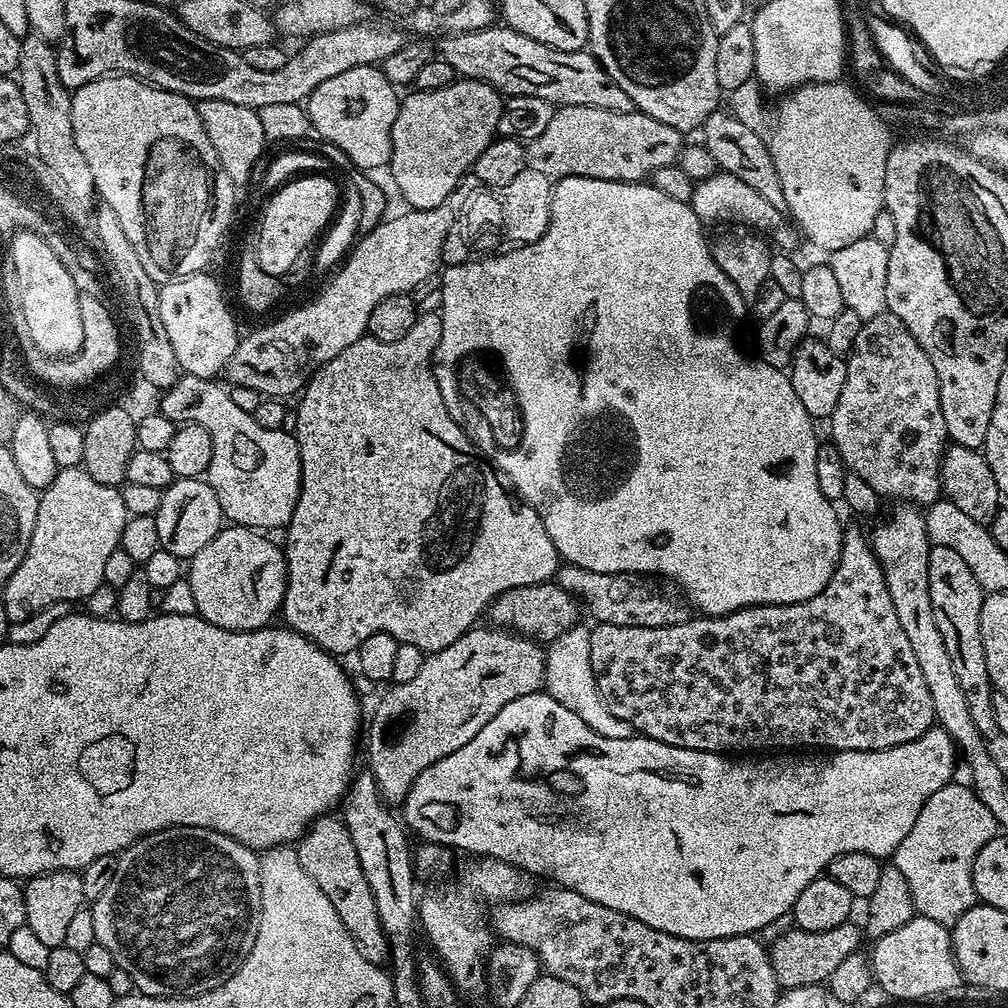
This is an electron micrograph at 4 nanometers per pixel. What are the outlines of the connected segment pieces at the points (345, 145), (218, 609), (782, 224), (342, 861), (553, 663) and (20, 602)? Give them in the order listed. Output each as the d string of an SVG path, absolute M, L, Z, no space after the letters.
M366 65L346 70L328 78L313 90L306 101L308 118L325 143L336 145L346 152L351 165L364 171L391 161L392 128L397 120L400 94L395 85L385 78L383 69Z
M239 526L221 527L220 533L215 536L206 546L202 546L202 550L198 550L198 554L194 554L186 564L186 579L190 584L191 593L194 594L194 606L196 607L195 615L200 616L206 622L210 622L219 628L225 628L228 632L252 632L256 628L263 628L273 623L272 615L281 611L284 603L284 591L286 590L286 582L288 581L288 571L286 570L286 562L284 561L284 550L279 543L276 544L272 540L267 540L267 535L261 534L254 528L242 528Z
M718 170L710 178L697 181L693 185L690 203L692 212L699 217L701 223L708 224L708 222L716 220L720 222L744 222L745 227L768 235L771 241L774 244L776 242L777 246L780 247L777 249L784 252L794 251L792 249L797 246L798 242L800 243L799 231L789 223L785 213L778 211L761 194L728 172Z
M329 814L312 823L312 827L300 837L295 845L296 861L310 874L314 886L330 898L330 906L334 906L334 914L346 926L350 938L358 946L358 954L366 958L366 962L383 965L388 956L388 940L380 925L380 919L374 906L374 894L366 882L366 874L362 874L362 864L358 862L358 850L354 850L354 842L350 838L350 830L343 819Z
M577 626L566 630L557 640L547 645L544 657L544 688L566 710L574 710L594 734L602 734L602 738L630 738L634 733L630 722L622 722L622 718L614 718L610 710L606 710L606 702L602 702L600 691L594 678L594 670L590 666L590 631L587 627Z
M83 467L59 469L54 482L43 488L39 498L34 534L30 538L26 554L22 562L18 562L14 574L10 574L10 578L2 585L2 607L11 623L22 622L31 613L41 611L59 600L84 602L104 583L106 561L109 560L110 554L114 554L114 550L120 547L123 527L129 519L126 506L122 506L120 488L90 478L90 474L84 471Z

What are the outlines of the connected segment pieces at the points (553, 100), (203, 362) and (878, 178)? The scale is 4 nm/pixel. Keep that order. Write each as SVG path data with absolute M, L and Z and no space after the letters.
M493 26L482 30L470 30L469 32L454 32L445 35L445 40L438 44L439 55L450 66L454 66L457 77L466 80L480 80L484 84L496 89L505 97L529 96L530 98L546 98L553 106L598 106L602 110L614 110L615 112L633 111L630 98L600 63L596 61L591 51L563 52L554 50L542 42L534 42L534 38L526 38L526 34L518 34L513 28L507 26Z
M196 272L193 276L168 281L159 289L156 305L181 373L211 380L227 369L236 349L238 331L236 332L236 320L232 317L215 278L208 275Z
M755 79L742 82L738 90L729 92L726 96L727 107L733 116L743 125L763 135L765 146L777 167L778 178L781 179L788 212L798 225L803 239L808 239L816 248L825 248L825 253L828 254L867 237L872 231L874 218L884 208L888 157L886 132L889 125L876 108L871 108L873 105L867 99L860 100L861 93L851 83L844 83L805 84L803 88L789 91L781 99L785 100L777 106L773 116L764 105L765 93Z

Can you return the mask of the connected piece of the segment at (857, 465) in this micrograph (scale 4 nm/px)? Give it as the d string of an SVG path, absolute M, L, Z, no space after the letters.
M885 310L861 323L846 366L846 382L828 423L831 443L837 448L847 469L869 482L881 496L893 495L897 501L922 508L932 505L942 494L940 466L948 445L948 431L942 417L937 371L929 355L906 330L904 323Z

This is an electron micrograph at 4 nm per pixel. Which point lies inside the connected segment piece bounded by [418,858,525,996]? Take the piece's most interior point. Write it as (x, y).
(451, 921)

